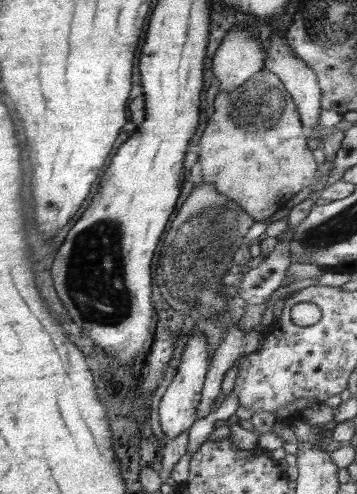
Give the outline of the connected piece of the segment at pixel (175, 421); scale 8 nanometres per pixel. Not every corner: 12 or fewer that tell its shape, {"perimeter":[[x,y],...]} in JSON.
{"perimeter":[[204,336],[187,343],[160,401],[170,439],[189,431],[210,370]]}

